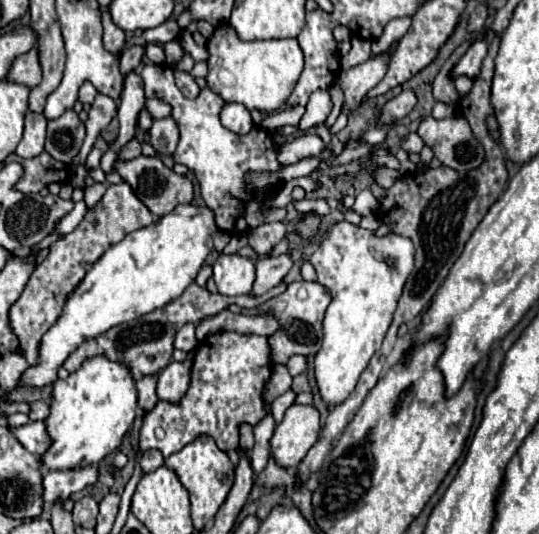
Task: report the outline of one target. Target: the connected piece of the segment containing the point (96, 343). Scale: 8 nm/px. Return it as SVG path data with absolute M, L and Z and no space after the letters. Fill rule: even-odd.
M192 283L176 301L172 301L170 305L162 307L162 309L156 309L148 315L142 315L130 323L122 323L118 327L112 327L108 329L106 333L98 335L98 337L92 337L92 339L86 339L72 355L68 355L68 359L64 361L64 369L68 369L70 373L76 371L82 361L94 357L94 355L108 355L112 361L122 361L124 365L128 365L134 373L134 379L142 379L144 375L150 375L150 373L160 373L172 359L172 343L174 343L174 335L178 333L178 329L186 323L198 323L202 321L204 317L212 317L214 313L226 309L230 303L236 303L244 309L254 309L262 303L266 303L268 299L280 295L286 291L286 283L278 283L274 289L270 289L268 293L256 297L256 295L238 295L238 297L224 297L224 295L214 295L202 287L198 287L196 283ZM138 325L138 327L136 327Z

